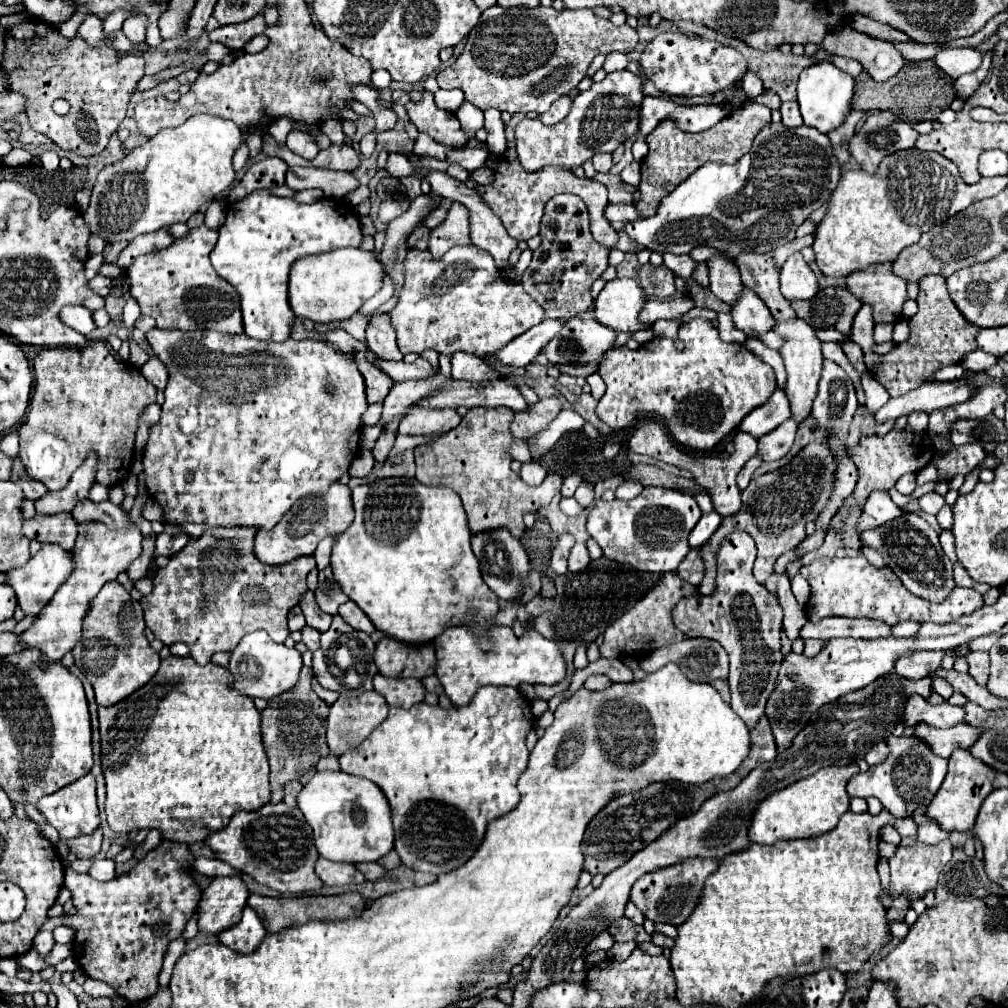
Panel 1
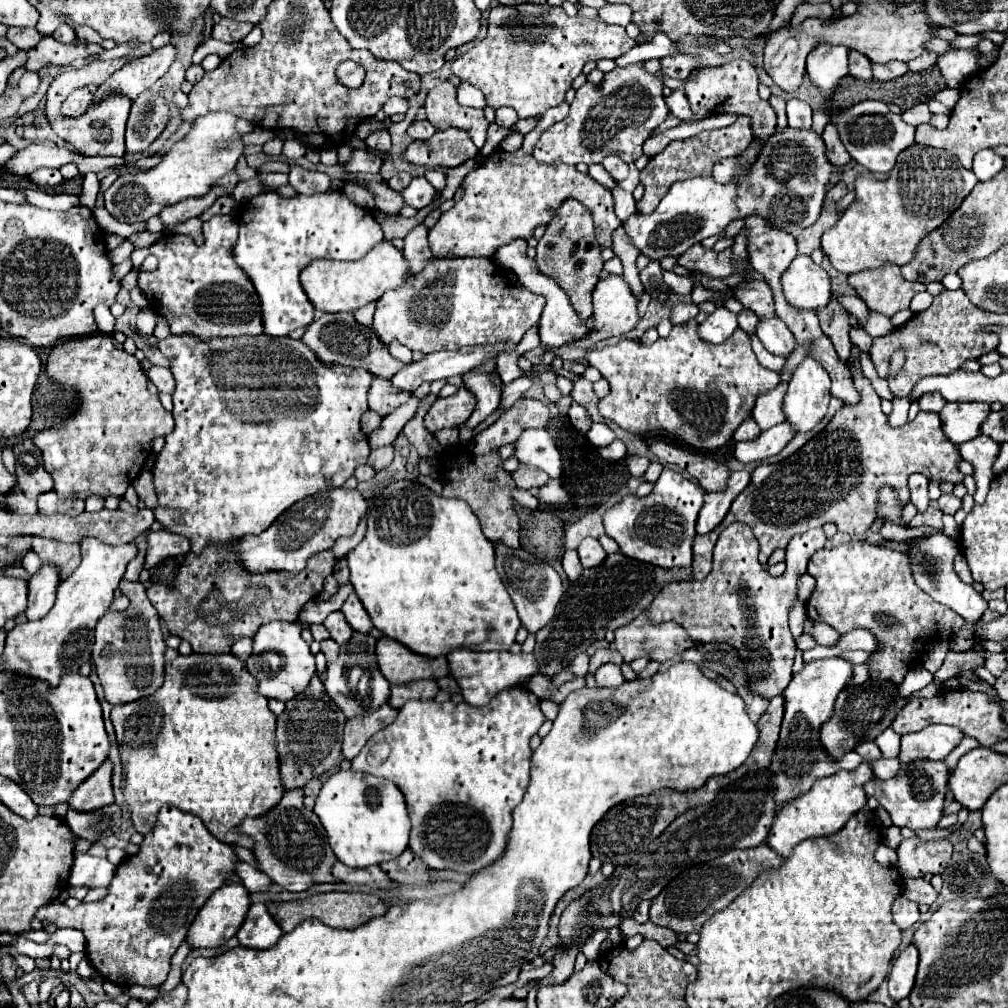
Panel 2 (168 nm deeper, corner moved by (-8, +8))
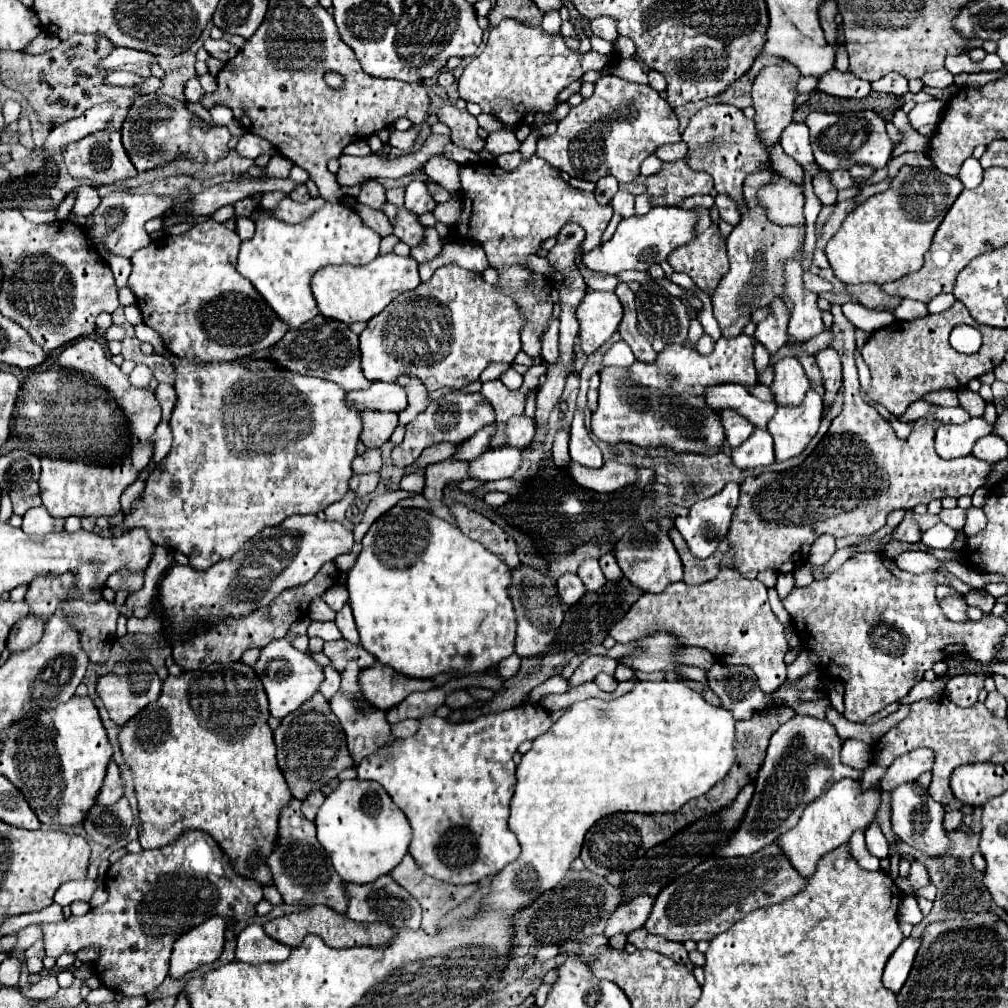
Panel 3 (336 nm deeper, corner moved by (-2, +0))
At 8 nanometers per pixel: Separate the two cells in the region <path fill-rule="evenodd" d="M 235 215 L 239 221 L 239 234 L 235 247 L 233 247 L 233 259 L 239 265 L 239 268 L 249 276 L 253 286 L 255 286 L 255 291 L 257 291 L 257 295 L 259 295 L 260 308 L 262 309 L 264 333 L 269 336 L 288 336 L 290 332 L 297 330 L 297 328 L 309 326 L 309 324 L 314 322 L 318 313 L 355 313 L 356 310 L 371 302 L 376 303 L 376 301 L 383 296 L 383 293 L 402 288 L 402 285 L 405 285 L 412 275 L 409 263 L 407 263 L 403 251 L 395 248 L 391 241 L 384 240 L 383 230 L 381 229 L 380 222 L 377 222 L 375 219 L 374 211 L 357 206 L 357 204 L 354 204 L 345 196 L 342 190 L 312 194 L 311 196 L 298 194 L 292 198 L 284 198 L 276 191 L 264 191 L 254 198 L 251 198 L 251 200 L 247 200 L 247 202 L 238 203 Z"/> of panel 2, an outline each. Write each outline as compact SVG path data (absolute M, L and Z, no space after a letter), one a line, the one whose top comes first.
M342 190L311 196L298 194L292 198L284 198L276 191L264 191L247 202L238 203L235 215L239 221L239 234L233 247L233 259L255 286L262 309L264 333L269 336L288 336L290 332L302 326L307 327L316 319L318 312L307 297L300 281L302 271L309 264L322 259L360 260L384 241L384 233L380 222L375 219L374 211L357 206Z
M384 240L364 258L355 261L315 260L300 275L301 285L319 314L355 313L363 306L376 301L389 290L402 288L411 277L411 269L403 251Z

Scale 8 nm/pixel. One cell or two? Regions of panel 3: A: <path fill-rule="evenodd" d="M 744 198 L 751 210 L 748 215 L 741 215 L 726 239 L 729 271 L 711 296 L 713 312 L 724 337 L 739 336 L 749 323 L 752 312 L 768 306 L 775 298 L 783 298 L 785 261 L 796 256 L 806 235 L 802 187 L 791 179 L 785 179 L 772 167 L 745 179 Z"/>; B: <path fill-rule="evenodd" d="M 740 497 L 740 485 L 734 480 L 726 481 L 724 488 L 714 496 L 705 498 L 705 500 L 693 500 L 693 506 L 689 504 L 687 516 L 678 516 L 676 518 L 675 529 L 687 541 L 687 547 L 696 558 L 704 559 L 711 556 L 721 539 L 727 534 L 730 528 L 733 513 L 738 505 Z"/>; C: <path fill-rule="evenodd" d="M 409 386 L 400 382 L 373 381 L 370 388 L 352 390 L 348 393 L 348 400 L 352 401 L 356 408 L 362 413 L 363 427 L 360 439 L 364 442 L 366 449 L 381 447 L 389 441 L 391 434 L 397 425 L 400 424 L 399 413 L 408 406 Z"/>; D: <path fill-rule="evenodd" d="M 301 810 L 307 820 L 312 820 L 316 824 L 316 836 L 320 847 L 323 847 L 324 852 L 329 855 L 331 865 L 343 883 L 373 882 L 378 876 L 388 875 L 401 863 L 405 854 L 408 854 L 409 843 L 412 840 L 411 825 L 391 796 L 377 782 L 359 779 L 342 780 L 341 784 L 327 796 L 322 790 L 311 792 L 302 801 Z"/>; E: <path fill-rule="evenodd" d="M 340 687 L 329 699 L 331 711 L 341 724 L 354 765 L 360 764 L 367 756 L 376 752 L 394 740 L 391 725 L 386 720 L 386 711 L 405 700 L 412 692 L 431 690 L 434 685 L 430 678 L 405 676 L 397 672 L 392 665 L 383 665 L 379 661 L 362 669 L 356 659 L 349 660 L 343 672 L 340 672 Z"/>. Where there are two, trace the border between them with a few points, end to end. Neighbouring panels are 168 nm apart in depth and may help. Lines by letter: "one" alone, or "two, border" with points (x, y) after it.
A: two, border (775, 172), (770, 179), (757, 189), (757, 202), (772, 223), (778, 226), (803, 226)
B: one
C: two, border (361, 412), (364, 409), (381, 409), (392, 410), (398, 413)
D: two, border (325, 795), (322, 803), (317, 808), (314, 820)
E: two, border (362, 669), (358, 675), (362, 694), (374, 705), (385, 711)

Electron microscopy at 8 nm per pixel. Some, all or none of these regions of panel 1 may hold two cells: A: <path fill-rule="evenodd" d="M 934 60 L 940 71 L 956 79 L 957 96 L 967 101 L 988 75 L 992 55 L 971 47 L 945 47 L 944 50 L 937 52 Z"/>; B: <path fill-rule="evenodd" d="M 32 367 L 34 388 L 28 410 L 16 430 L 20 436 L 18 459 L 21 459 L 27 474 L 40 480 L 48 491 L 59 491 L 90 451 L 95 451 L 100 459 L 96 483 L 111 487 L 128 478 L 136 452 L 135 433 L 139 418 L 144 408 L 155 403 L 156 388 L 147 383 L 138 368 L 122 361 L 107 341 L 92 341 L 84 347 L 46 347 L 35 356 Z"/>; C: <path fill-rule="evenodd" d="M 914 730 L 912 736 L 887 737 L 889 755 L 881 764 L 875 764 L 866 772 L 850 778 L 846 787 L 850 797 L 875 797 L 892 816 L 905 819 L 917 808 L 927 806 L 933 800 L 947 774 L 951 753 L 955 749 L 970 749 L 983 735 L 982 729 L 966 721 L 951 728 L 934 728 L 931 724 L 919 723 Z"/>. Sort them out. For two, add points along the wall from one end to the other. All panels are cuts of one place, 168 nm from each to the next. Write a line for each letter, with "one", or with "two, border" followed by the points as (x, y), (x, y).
A: two, border (987, 54), (977, 69), (955, 78)
B: one
C: two, border (913, 735), (922, 739), (936, 754), (947, 759)

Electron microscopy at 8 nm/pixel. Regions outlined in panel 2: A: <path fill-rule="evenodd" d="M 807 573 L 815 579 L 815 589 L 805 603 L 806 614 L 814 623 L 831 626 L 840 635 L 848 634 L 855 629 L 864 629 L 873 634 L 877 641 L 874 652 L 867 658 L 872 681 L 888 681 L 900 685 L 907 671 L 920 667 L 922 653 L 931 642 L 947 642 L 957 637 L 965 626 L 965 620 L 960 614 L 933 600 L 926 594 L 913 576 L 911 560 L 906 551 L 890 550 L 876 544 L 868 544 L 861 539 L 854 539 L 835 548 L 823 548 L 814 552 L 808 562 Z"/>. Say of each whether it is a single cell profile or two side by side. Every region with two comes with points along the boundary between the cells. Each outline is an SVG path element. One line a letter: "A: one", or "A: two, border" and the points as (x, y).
A: one

